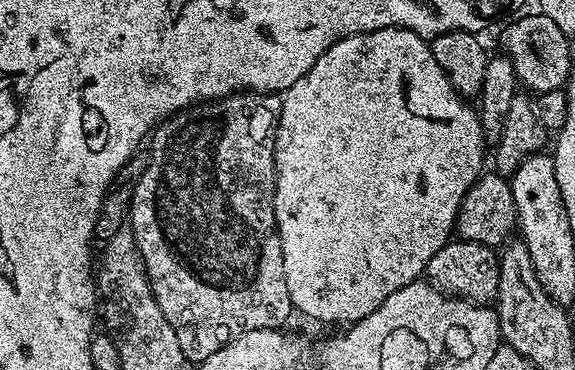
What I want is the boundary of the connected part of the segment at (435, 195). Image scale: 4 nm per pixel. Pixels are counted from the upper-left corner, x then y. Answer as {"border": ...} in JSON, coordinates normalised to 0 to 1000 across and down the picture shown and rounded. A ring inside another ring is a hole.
{"border":[[[673,73],[656,84],[638,84],[628,95],[610,95],[581,122],[574,122],[574,132],[567,132],[567,143],[560,143],[560,154],[553,154],[553,165],[546,165],[546,176],[539,176],[536,195],[525,208],[518,208],[518,219],[511,219],[511,230],[504,230],[501,246],[492,249],[487,273],[487,308],[480,327],[480,519],[477,522],[477,576],[480,578],[480,624],[487,632],[487,649],[490,651],[490,716],[497,727],[497,781],[504,781],[504,814],[510,832],[520,849],[523,841],[525,849],[537,851],[539,859],[551,862],[557,873],[598,873],[597,878],[610,878],[621,873],[630,857],[650,846],[650,835],[657,835],[664,824],[664,814],[671,814],[671,803],[678,803],[678,792],[685,792],[706,770],[725,762],[743,735],[748,695],[755,695],[755,684],[762,684],[762,673],[769,673],[774,657],[788,643],[797,565],[803,554],[803,532],[814,519],[817,500],[824,500],[843,459],[842,397],[845,400],[845,378],[842,370],[842,341],[835,332],[830,292],[823,281],[819,289],[814,278],[819,276],[803,273],[803,259],[793,249],[790,230],[783,230],[779,203],[769,186],[769,176],[762,176],[762,165],[755,165],[755,143],[751,141],[746,108],[739,105],[734,95],[722,95],[718,84],[710,84],[703,73]]]}

